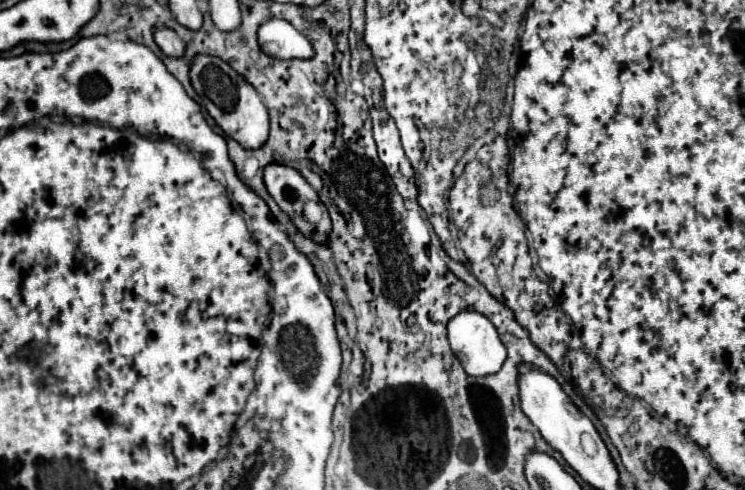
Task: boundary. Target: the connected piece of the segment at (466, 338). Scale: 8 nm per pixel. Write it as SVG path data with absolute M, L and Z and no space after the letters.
M473 309L461 311L461 313L457 313L455 317L449 319L449 323L447 323L447 337L449 337L449 343L451 343L451 349L453 349L455 357L461 361L463 369L469 375L483 377L483 375L497 373L501 369L505 357L507 357L505 345L501 343L493 323L485 315L473 311Z

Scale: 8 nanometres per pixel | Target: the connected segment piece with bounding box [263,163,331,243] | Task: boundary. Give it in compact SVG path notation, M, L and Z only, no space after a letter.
M269 163L269 167L265 167L265 171L263 171L263 179L265 179L265 187L267 187L269 195L291 217L291 221L297 225L297 229L305 237L325 243L327 235L331 233L331 219L329 219L325 205L321 203L319 195L313 191L313 187L309 187L309 183L305 183L305 177L299 171L293 171L293 167Z

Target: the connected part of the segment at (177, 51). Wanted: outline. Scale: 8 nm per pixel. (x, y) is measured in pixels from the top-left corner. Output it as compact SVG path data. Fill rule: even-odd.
M155 27L153 31L155 35L155 43L161 47L161 51L169 57L181 57L185 51L185 43L181 41L181 37L169 29L169 27Z

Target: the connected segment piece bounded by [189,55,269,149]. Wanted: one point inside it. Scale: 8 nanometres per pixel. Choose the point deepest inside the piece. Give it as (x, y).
(233, 102)

